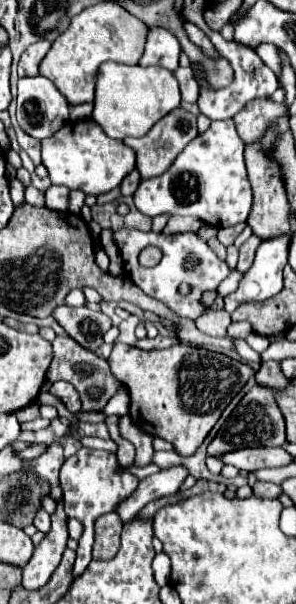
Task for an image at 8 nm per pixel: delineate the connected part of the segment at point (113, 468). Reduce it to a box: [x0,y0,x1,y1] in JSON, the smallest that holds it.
[61,447,139,577]

